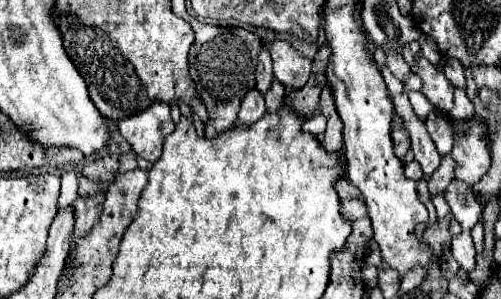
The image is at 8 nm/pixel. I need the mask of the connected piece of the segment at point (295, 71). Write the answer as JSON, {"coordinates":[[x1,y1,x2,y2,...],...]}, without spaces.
{"coordinates":[[276,39,270,45,270,55,274,61,274,77,288,89,302,89,310,77,312,61,302,57,290,41]]}

